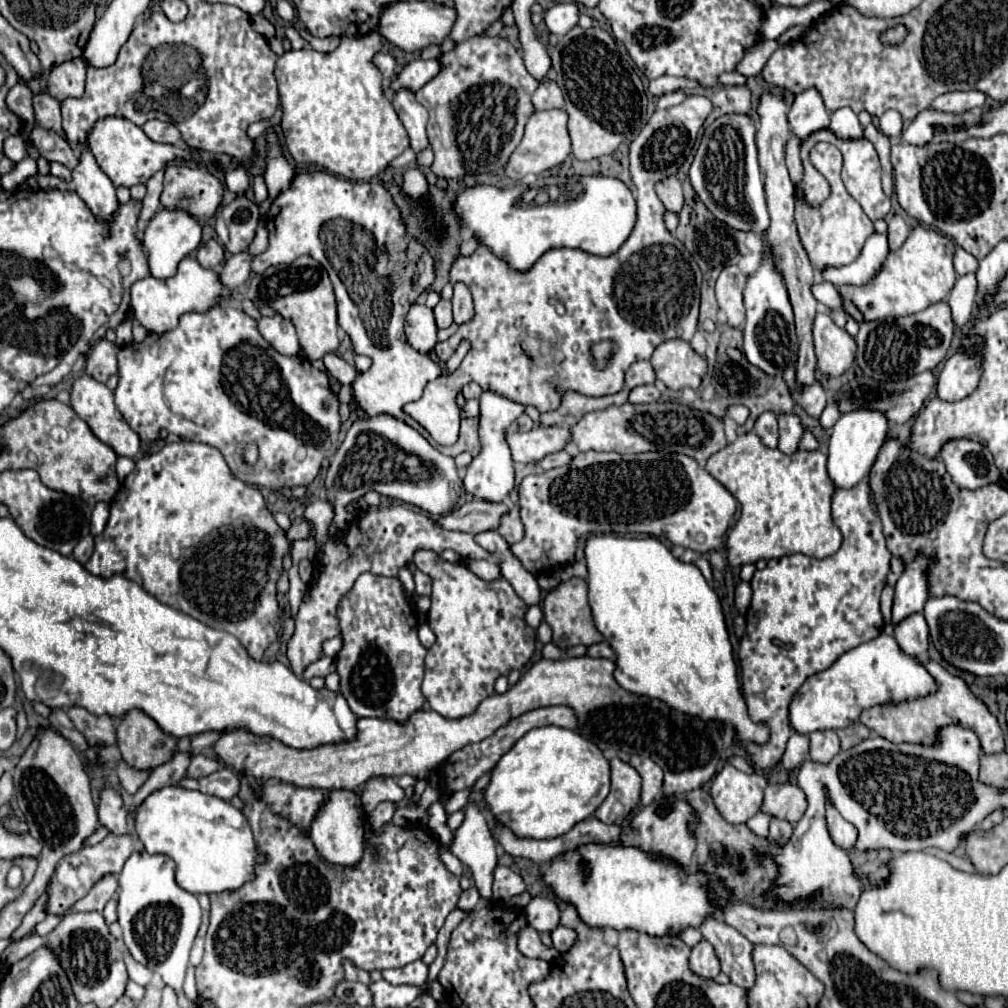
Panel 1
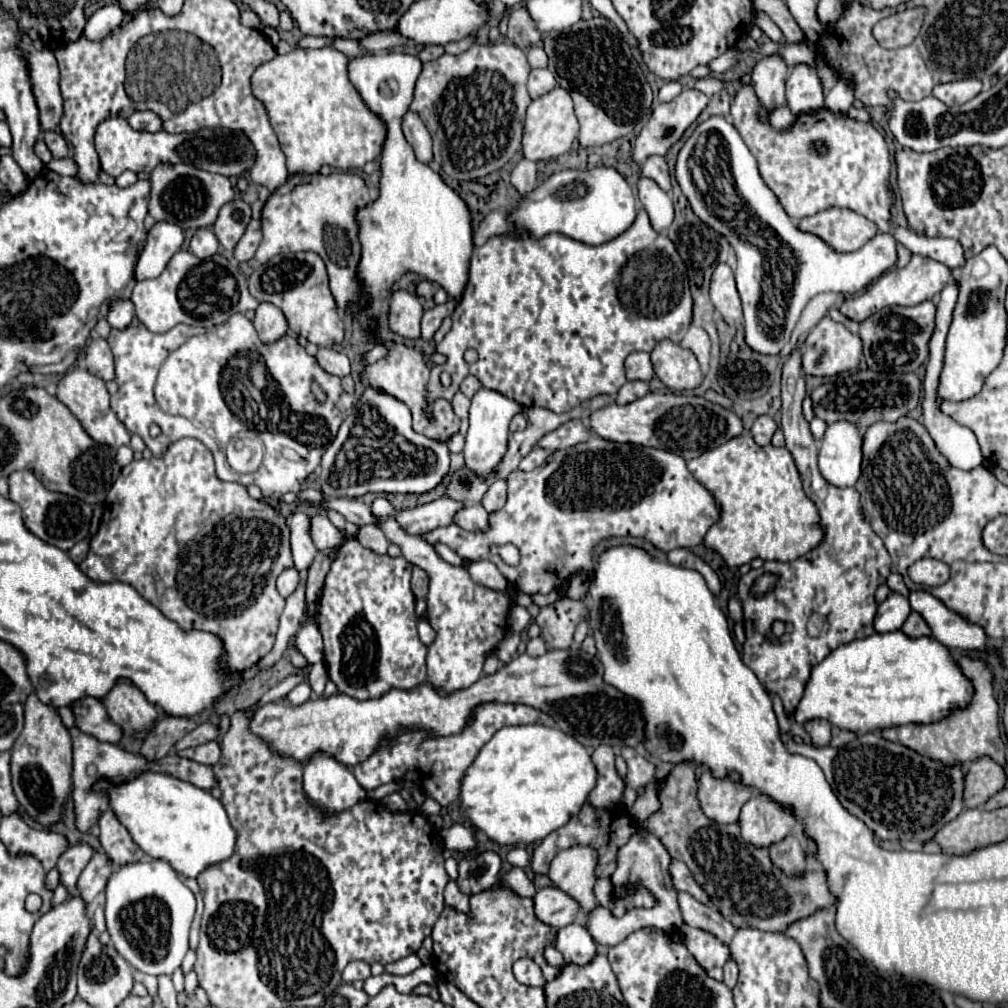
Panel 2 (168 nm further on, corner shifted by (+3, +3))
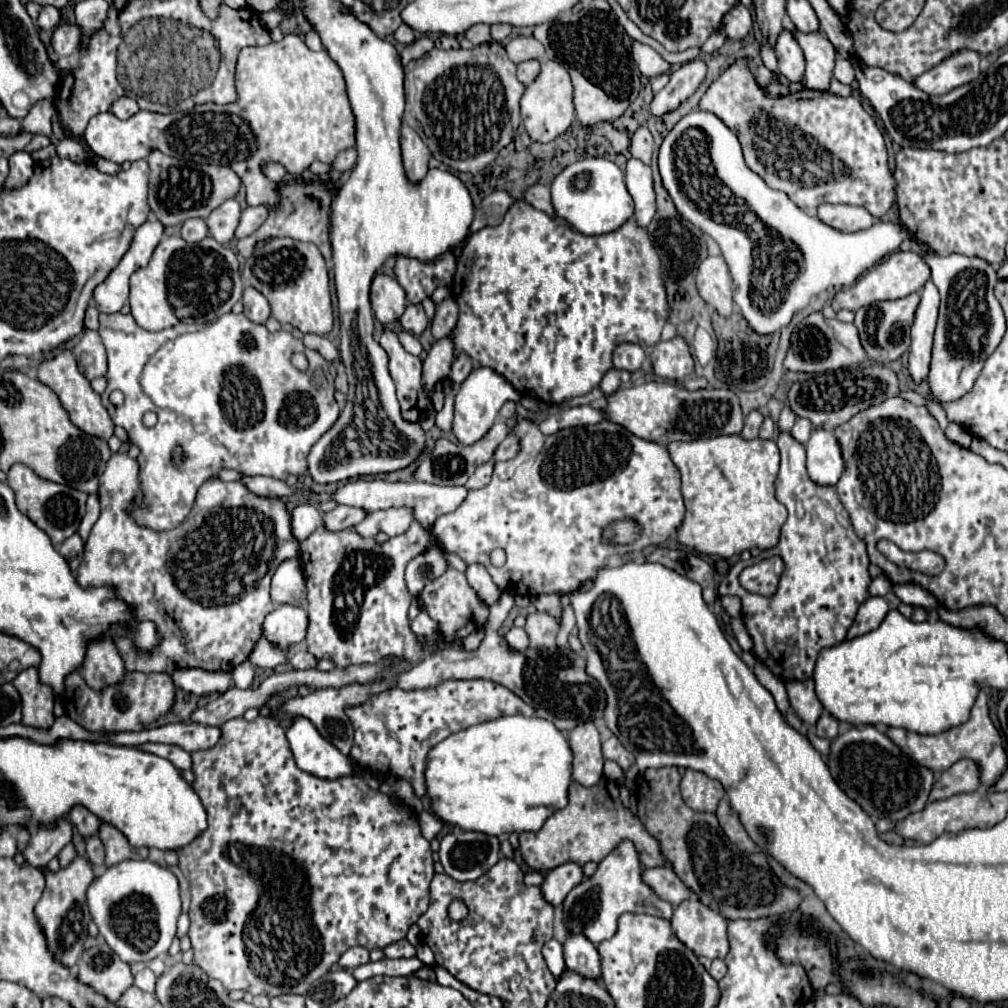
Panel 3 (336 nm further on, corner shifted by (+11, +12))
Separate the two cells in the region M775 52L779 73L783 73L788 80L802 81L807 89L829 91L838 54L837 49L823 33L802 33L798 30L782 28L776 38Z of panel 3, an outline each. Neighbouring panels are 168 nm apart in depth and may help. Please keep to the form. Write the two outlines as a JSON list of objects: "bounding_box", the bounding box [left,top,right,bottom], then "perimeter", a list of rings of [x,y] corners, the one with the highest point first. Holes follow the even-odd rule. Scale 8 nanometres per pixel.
[{"bounding_box":[775,28,805,82],"perimeter":[[[782,28],[775,43],[775,54],[778,58],[779,73],[788,80],[798,82],[805,75],[805,55],[794,36],[792,29]]]},{"bounding_box":[794,30,837,91],"perimeter":[[[795,30],[794,36],[805,55],[805,75],[802,80],[805,88],[829,91],[837,49],[821,32],[802,33]]]}]

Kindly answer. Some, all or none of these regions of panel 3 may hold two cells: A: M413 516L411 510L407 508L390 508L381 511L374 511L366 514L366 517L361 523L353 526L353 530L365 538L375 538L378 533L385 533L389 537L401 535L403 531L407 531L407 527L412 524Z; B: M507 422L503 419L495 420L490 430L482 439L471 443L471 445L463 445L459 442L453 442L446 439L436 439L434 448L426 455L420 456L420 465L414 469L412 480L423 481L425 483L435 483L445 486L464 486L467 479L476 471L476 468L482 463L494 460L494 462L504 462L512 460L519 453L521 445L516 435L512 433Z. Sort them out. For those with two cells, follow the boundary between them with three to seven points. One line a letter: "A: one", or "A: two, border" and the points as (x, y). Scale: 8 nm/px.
A: one
B: two, border (511, 432), (497, 445), (493, 451), (493, 459)

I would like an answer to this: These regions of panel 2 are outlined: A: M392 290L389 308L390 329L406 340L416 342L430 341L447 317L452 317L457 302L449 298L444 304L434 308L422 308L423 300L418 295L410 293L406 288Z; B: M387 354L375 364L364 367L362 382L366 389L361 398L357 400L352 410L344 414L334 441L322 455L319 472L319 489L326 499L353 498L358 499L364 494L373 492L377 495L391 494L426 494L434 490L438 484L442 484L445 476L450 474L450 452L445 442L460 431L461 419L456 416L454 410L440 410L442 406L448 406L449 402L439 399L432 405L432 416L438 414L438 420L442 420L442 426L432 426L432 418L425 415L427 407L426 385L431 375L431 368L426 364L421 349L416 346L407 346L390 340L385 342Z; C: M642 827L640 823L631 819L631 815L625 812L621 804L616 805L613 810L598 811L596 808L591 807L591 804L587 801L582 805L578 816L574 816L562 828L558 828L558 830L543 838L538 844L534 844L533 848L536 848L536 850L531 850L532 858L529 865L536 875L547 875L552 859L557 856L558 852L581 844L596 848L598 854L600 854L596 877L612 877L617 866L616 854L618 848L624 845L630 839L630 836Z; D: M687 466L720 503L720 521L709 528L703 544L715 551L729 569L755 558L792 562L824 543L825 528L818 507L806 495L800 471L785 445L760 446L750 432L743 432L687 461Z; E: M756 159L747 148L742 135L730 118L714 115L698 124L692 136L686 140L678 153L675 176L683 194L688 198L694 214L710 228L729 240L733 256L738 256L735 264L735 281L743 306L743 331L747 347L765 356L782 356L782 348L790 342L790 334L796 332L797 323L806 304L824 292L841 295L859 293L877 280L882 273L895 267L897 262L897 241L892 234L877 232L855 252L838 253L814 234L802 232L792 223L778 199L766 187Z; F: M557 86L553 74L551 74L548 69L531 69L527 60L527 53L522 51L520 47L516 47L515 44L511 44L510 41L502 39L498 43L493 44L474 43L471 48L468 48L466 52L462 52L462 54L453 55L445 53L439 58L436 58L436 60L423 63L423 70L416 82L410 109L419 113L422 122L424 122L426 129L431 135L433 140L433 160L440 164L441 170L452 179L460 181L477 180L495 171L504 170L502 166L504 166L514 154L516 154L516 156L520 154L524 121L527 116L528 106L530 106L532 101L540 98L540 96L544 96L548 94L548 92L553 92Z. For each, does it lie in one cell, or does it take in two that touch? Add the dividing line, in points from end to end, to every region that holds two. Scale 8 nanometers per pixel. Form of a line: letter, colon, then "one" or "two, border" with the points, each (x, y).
A: two, border (424, 311), (420, 321), (420, 341)
B: two, border (366, 388), (372, 387), (399, 399), (409, 410), (411, 427), (414, 430), (444, 443)
C: one
D: one
E: one
F: two, border (531, 69), (526, 80), (526, 91), (533, 100)

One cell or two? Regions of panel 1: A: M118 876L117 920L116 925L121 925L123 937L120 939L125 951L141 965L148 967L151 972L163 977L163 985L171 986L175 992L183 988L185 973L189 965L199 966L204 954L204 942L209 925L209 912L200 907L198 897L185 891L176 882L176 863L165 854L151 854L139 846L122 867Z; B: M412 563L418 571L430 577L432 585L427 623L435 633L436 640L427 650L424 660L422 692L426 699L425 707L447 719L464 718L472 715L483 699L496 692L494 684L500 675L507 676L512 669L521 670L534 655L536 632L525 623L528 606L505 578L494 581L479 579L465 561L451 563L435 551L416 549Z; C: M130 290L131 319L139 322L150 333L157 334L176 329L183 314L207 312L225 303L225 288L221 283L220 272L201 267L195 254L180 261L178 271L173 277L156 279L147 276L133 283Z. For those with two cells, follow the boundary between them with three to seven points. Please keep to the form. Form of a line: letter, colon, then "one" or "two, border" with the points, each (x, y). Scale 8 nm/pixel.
A: two, border (202, 912), (201, 921), (189, 952), (190, 964)
B: one
C: one

